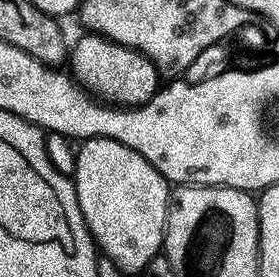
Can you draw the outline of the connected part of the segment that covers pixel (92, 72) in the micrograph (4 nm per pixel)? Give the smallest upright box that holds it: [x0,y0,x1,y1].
[68,31,160,107]

